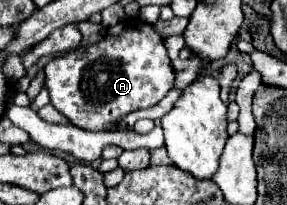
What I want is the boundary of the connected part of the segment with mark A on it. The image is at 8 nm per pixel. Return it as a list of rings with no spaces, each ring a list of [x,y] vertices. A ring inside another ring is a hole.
[[[128,17],[118,25],[112,25],[108,33],[94,45],[68,51],[60,57],[54,57],[46,67],[46,89],[50,91],[52,105],[68,117],[68,121],[86,131],[106,131],[126,113],[136,109],[148,109],[156,105],[170,89],[174,81],[174,69],[164,47],[164,39],[156,35],[154,27],[140,21],[138,17]]]

